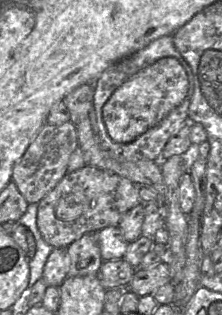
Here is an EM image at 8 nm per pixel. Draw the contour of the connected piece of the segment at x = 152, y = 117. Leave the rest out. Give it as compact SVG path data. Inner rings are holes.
M173 57L157 60L125 81L104 104L103 121L109 136L120 143L135 140L179 106L187 92L187 74L179 61Z

